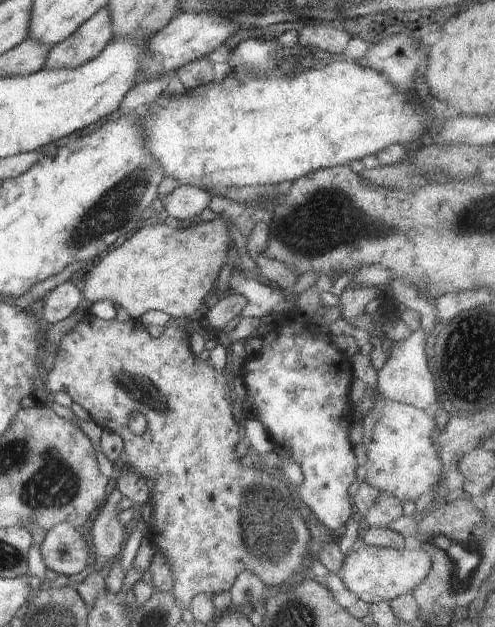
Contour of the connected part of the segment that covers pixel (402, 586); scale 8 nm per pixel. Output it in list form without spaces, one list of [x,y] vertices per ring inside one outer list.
[[[366,545],[365,548],[352,550],[349,554],[344,556],[343,566],[339,572],[340,580],[343,582],[345,588],[359,600],[363,602],[376,603],[376,602],[390,602],[398,596],[407,594],[414,590],[414,588],[425,580],[429,570],[431,570],[431,558],[427,552],[413,547],[411,550],[407,548],[389,548],[389,547],[374,547]]]

